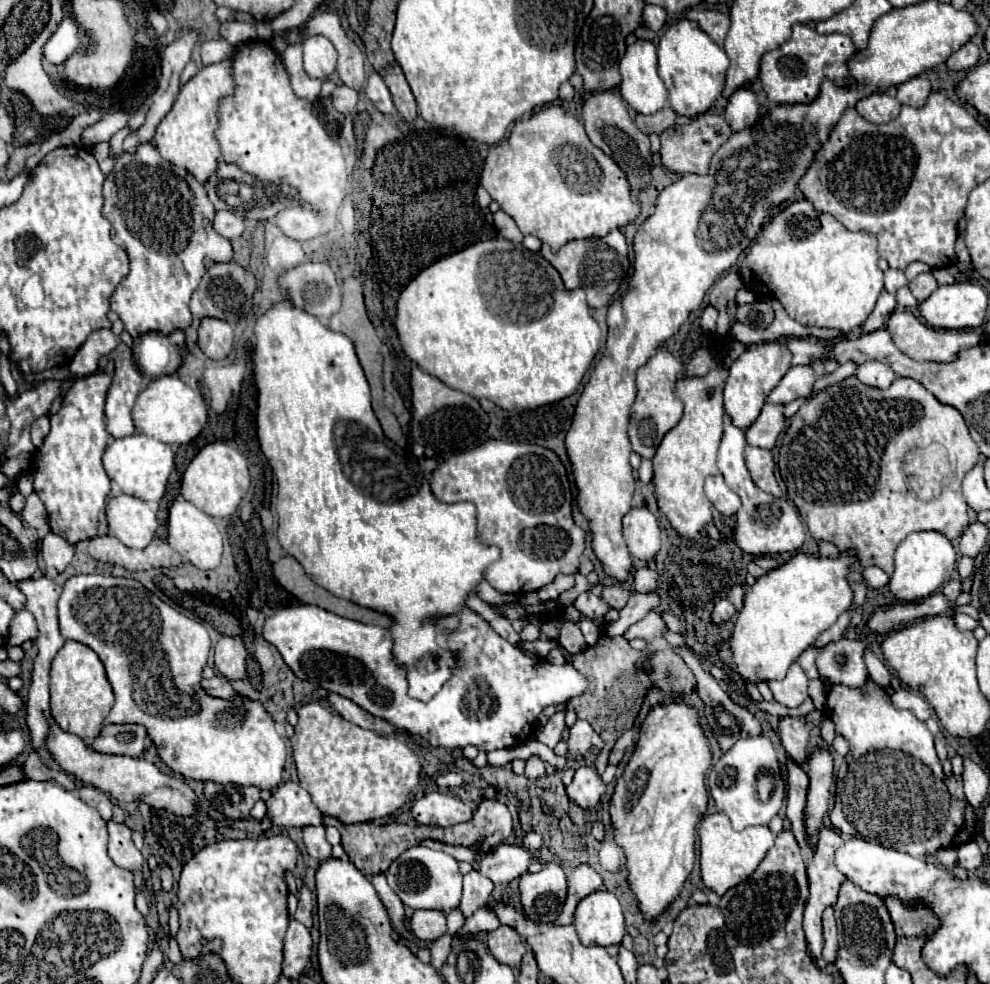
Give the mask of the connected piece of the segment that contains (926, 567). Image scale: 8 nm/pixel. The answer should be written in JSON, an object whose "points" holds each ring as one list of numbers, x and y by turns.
{"points":[[913,532,909,534,897,548,895,552,895,572,889,580,889,588,893,596,901,602,913,602,917,598,927,598,931,596,943,582,947,582,953,572,957,554,955,548,943,534,939,532]]}

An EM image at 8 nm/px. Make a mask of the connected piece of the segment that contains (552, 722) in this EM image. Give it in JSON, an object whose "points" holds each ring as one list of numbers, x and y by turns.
{"points":[[557,712,557,714,553,714,553,716,549,718,549,722,539,730,537,740,543,742,543,744,549,746,549,748,555,748,555,744,561,740,563,728,565,728,565,712]]}

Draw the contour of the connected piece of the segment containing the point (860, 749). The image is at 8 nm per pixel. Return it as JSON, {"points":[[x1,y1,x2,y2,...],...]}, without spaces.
{"points":[[873,680,865,684,865,692,847,686,831,686,827,690,825,716,833,720,835,734,849,742,849,754,845,756,847,774,835,784,835,806,829,812,833,828,841,834,861,836,867,842,889,846,913,856,935,854,939,848,949,846,957,848,973,838,973,808,951,806,951,794,945,786,945,774,941,770,931,732,911,710,897,710,883,686]]}

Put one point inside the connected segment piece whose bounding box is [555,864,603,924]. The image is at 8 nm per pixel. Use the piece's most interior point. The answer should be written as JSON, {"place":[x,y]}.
{"place":[584,880]}

